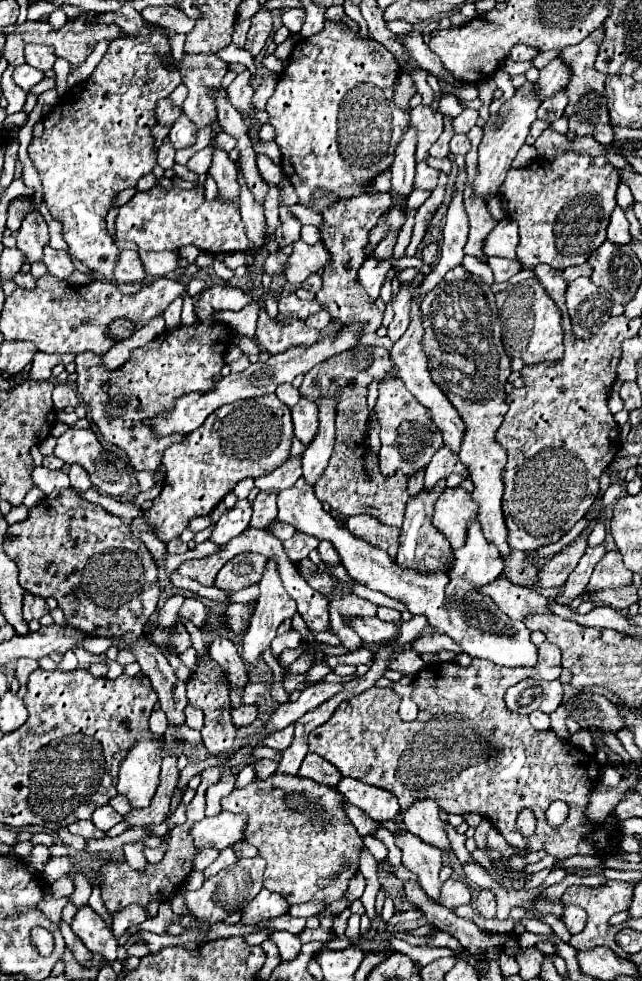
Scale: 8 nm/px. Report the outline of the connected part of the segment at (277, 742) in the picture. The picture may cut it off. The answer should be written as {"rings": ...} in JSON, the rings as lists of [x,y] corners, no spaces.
{"rings":[[[286,726],[284,730],[278,730],[276,734],[272,734],[268,738],[262,738],[262,746],[274,748],[278,752],[284,752],[292,742],[292,734],[294,734],[294,726]]]}

